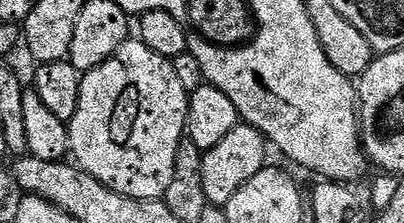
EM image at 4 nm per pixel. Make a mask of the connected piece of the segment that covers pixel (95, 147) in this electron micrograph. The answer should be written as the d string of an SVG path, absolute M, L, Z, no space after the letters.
M128 38L109 61L83 75L77 113L73 113L69 124L69 151L74 162L117 194L141 200L162 200L169 189L169 181L173 181L177 149L185 138L188 98L189 93L177 77L174 62L161 57L161 53L153 53L153 49L140 43L138 38Z

